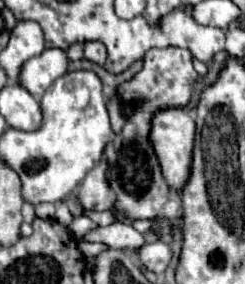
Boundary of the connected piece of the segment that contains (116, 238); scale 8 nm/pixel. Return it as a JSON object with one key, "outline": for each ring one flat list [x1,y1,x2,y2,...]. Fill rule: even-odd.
{"outline":[[115,221,107,227,97,227,85,235,87,241,105,243,111,249,139,249,145,241,139,231,135,231,129,223]]}

